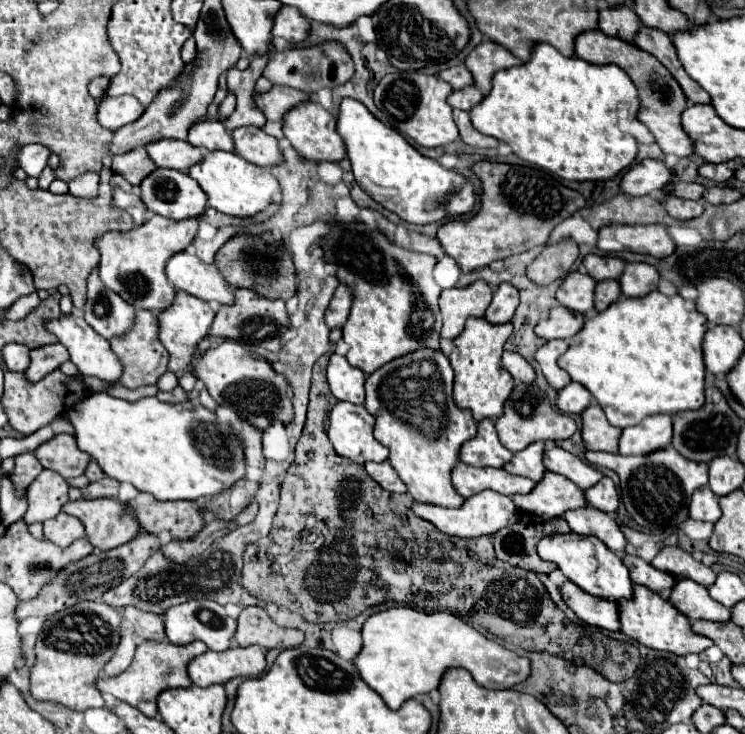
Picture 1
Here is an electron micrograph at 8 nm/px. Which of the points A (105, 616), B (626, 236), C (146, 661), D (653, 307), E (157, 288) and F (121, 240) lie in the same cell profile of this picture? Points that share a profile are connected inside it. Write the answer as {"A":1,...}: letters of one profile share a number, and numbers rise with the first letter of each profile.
{"A":1,"B":2,"C":3,"D":4,"E":5,"F":5}

